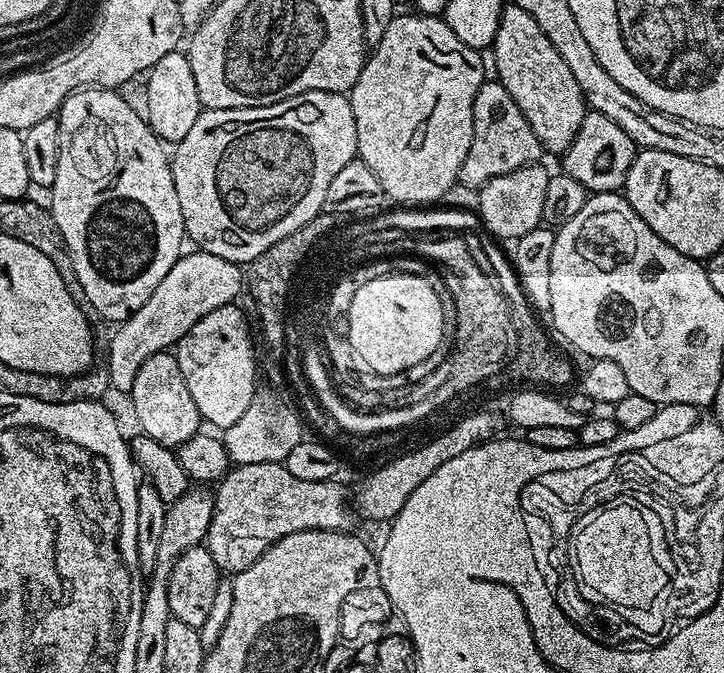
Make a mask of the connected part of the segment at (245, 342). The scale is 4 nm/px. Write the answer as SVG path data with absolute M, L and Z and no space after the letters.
M233 302L210 311L190 326L189 332L174 348L178 370L182 370L182 378L186 378L186 387L190 389L190 398L194 398L194 406L198 406L201 421L205 425L213 424L208 426L216 430L234 426L234 422L246 414L258 391L252 332L238 305Z

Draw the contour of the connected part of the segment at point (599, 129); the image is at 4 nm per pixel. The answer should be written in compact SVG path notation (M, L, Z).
M588 110L582 118L582 126L578 126L574 142L570 142L567 152L563 153L563 171L574 178L574 182L588 189L589 193L620 192L626 182L626 174L630 174L637 151L638 146L630 134L618 126L618 122L610 122L606 114Z

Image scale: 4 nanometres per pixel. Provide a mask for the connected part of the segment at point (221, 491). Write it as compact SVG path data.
M254 462L229 467L214 491L214 514L206 541L208 551L213 554L222 551L230 538L259 537L271 542L306 530L343 532L353 527L354 512L340 482L305 482L303 478L294 478L283 464Z

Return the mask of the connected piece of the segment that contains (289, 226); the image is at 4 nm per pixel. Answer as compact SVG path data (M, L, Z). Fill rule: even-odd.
M307 92L298 94L294 98L286 98L282 102L274 102L270 106L258 106L257 108L231 108L230 110L218 110L210 108L201 111L198 122L190 129L190 134L182 138L175 145L170 156L172 166L172 177L174 178L174 190L178 190L178 206L182 206L182 218L184 219L184 230L189 241L192 240L197 249L202 252L218 255L219 258L228 259L230 262L247 266L258 258L274 242L286 238L286 234L294 234L306 222L310 222L315 216L325 211L326 190L331 180L338 175L338 170L346 166L346 162L357 159L358 153L358 126L354 126L354 110L351 99L347 95L338 92Z

